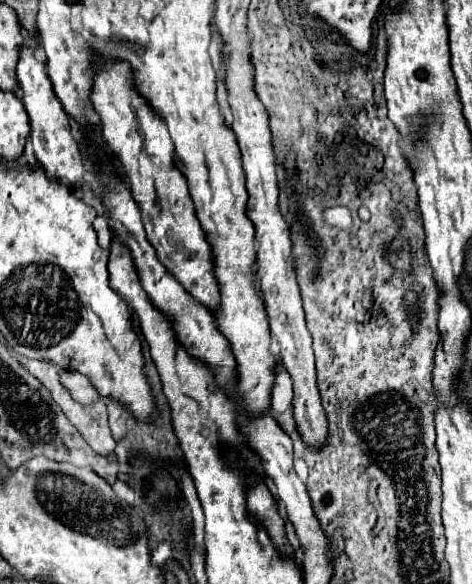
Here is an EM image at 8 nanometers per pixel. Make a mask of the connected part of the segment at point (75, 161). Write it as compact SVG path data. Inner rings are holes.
M37 41L25 43L19 51L19 61L17 61L17 83L19 83L19 95L21 101L25 105L25 111L29 115L29 125L31 125L31 141L35 147L35 155L41 167L45 167L45 173L51 179L63 181L67 185L81 185L83 177L87 173L87 167L81 159L81 151L79 151L79 143L73 137L73 129L71 129L71 121L69 115L65 113L65 109L61 107L61 101L57 99L51 79L47 75L47 63L39 61L35 57L39 49Z

